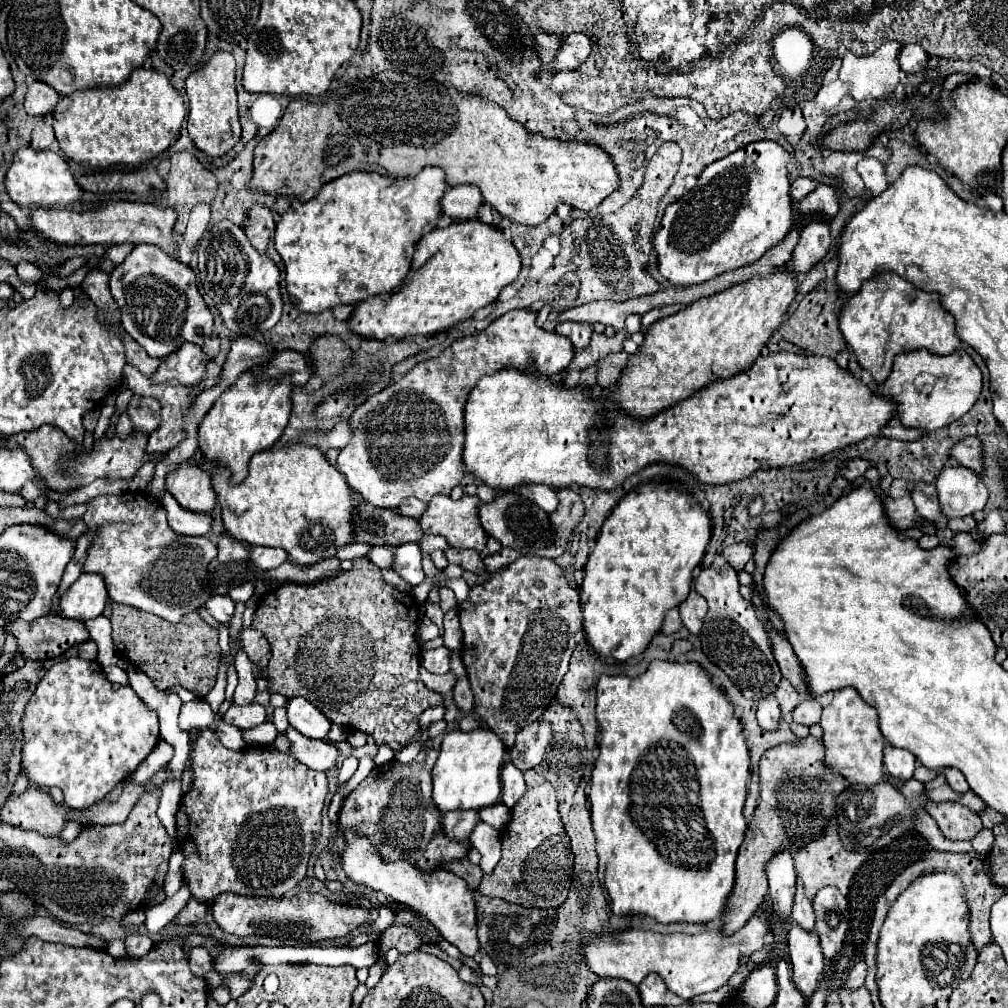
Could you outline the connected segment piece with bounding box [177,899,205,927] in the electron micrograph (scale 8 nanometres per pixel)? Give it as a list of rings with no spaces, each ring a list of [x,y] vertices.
[[[191,899],[187,905],[185,905],[185,909],[177,915],[177,925],[179,927],[185,927],[185,925],[191,925],[191,923],[195,923],[195,921],[201,921],[203,919],[203,905],[195,905],[195,901]]]

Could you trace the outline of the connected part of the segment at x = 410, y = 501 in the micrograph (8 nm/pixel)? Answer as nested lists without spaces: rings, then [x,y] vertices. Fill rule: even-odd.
[[[407,497],[407,499],[403,499],[403,501],[399,503],[399,507],[397,507],[397,513],[399,513],[399,515],[405,515],[405,517],[419,519],[419,517],[423,515],[425,507],[427,507],[427,503],[423,503],[423,501],[417,501],[417,497]]]

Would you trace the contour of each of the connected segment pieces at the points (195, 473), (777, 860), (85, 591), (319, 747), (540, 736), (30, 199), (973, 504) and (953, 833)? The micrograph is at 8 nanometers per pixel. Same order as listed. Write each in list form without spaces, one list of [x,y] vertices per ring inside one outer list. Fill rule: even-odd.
[[[193,461],[183,463],[177,471],[167,475],[167,491],[187,511],[213,515],[213,511],[217,509],[217,499],[211,489],[211,477]]]
[[[779,851],[775,853],[767,867],[765,867],[767,879],[769,879],[769,893],[773,897],[773,909],[779,917],[789,919],[791,917],[791,907],[793,907],[793,897],[795,897],[795,867],[789,851]]]
[[[83,573],[61,597],[61,615],[77,621],[95,619],[109,601],[103,577],[99,573]]]
[[[289,727],[285,731],[289,745],[291,745],[291,755],[301,761],[303,765],[307,765],[309,769],[315,771],[327,771],[335,759],[337,759],[337,745],[329,743],[329,741],[315,741],[309,739],[305,735],[301,735],[299,731],[295,731],[293,727]]]
[[[543,719],[521,729],[517,733],[513,751],[509,751],[511,763],[517,765],[521,771],[529,771],[537,767],[543,761],[543,755],[551,743],[551,735],[553,735],[553,729]]]
[[[21,147],[7,171],[7,179],[5,179],[5,187],[9,197],[21,205],[21,207],[31,207],[31,205],[39,205],[39,207],[55,207],[55,205],[69,205],[81,199],[83,191],[81,187],[75,183],[73,173],[69,171],[67,161],[53,151],[35,151],[31,147]]]
[[[949,465],[937,477],[937,497],[949,519],[965,517],[985,507],[987,487],[967,467]]]
[[[929,801],[925,809],[937,821],[941,833],[951,841],[959,841],[959,839],[969,841],[983,829],[981,817],[977,813],[971,813],[961,803],[951,803],[951,801],[931,803]]]

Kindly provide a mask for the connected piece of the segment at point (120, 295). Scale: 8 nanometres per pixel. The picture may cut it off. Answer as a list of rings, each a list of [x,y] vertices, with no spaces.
[[[137,245],[129,257],[111,271],[111,295],[121,309],[125,333],[129,333],[151,357],[163,359],[185,341],[205,345],[205,339],[211,337],[213,315],[197,289],[195,273],[189,265],[169,257],[155,245]]]

